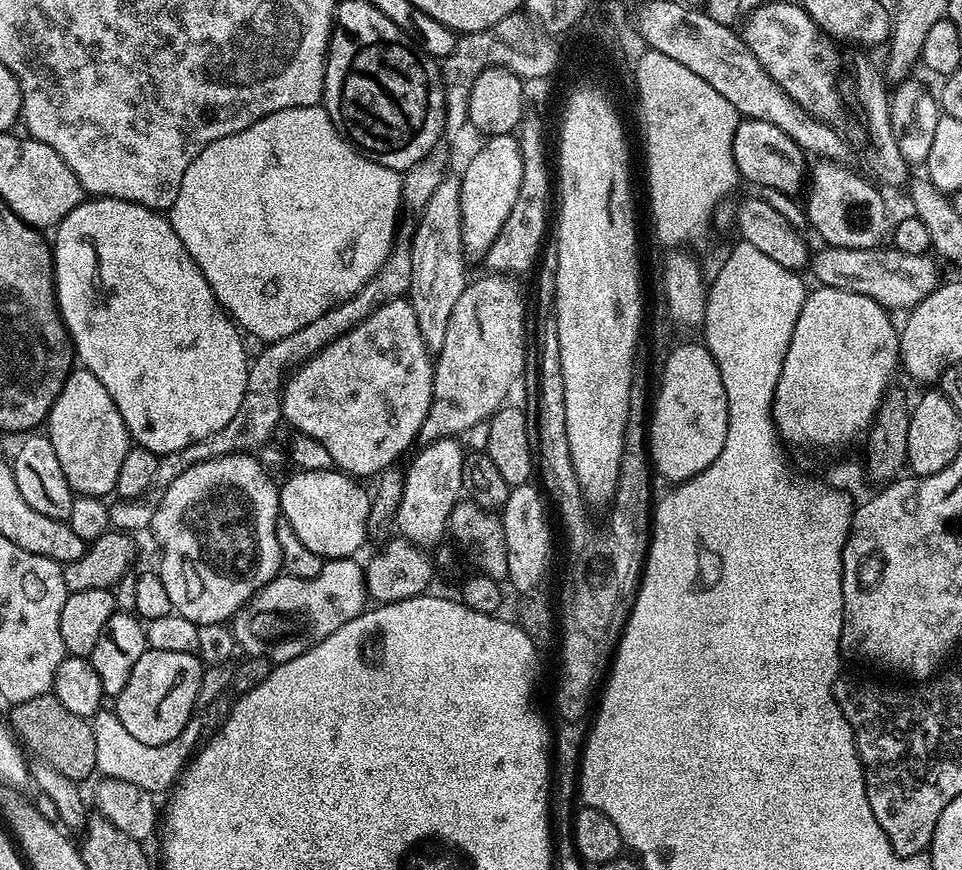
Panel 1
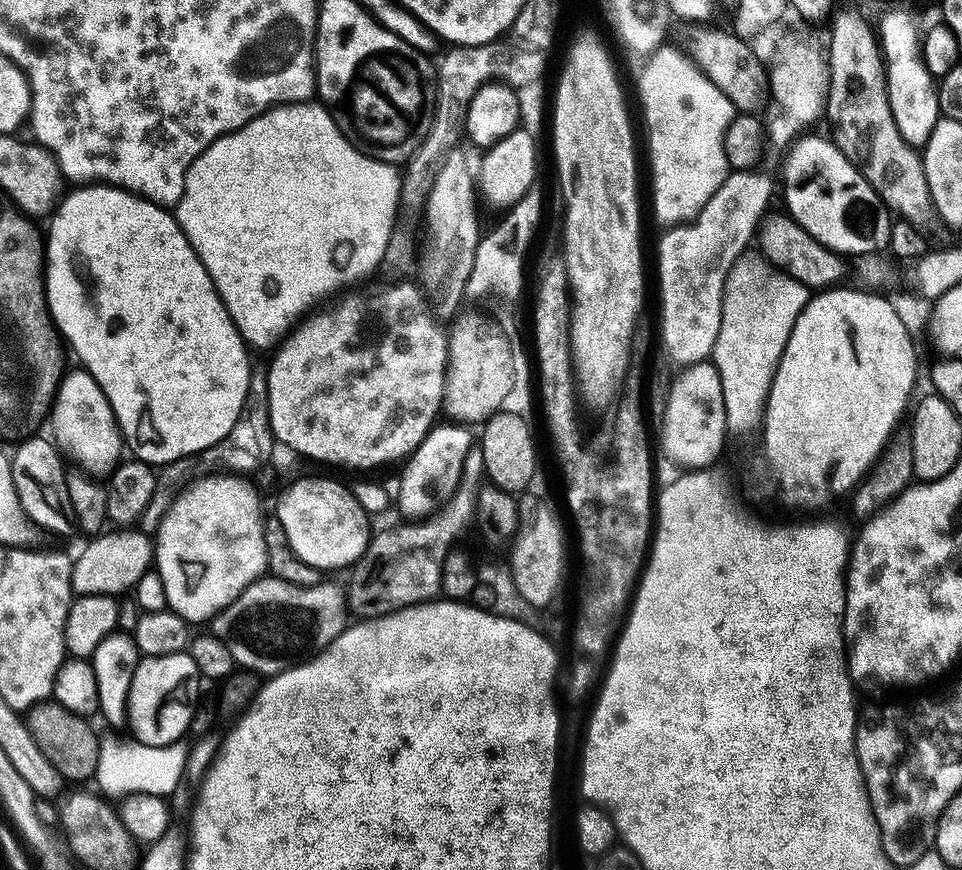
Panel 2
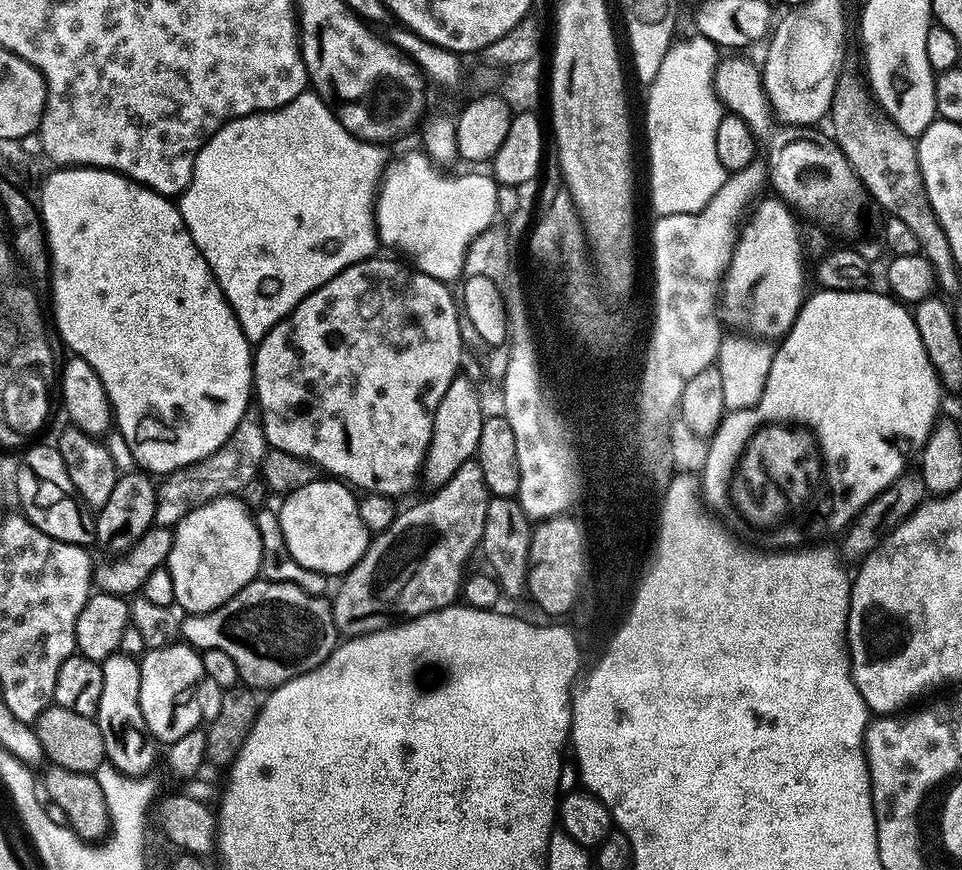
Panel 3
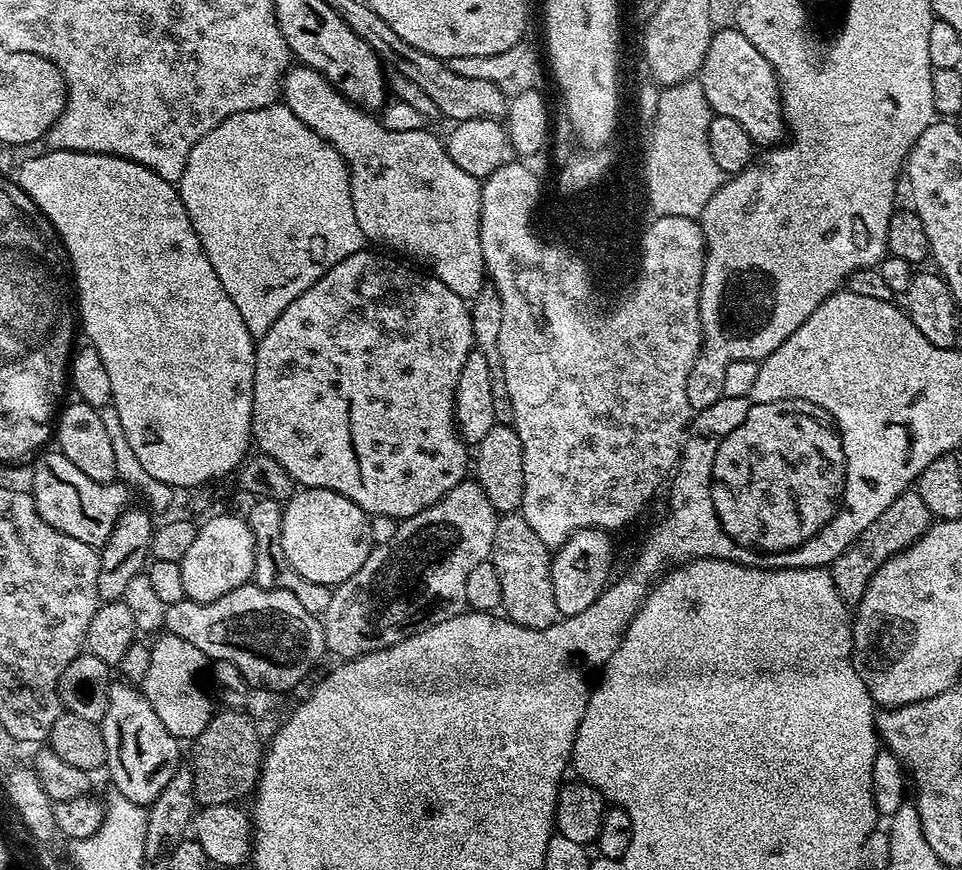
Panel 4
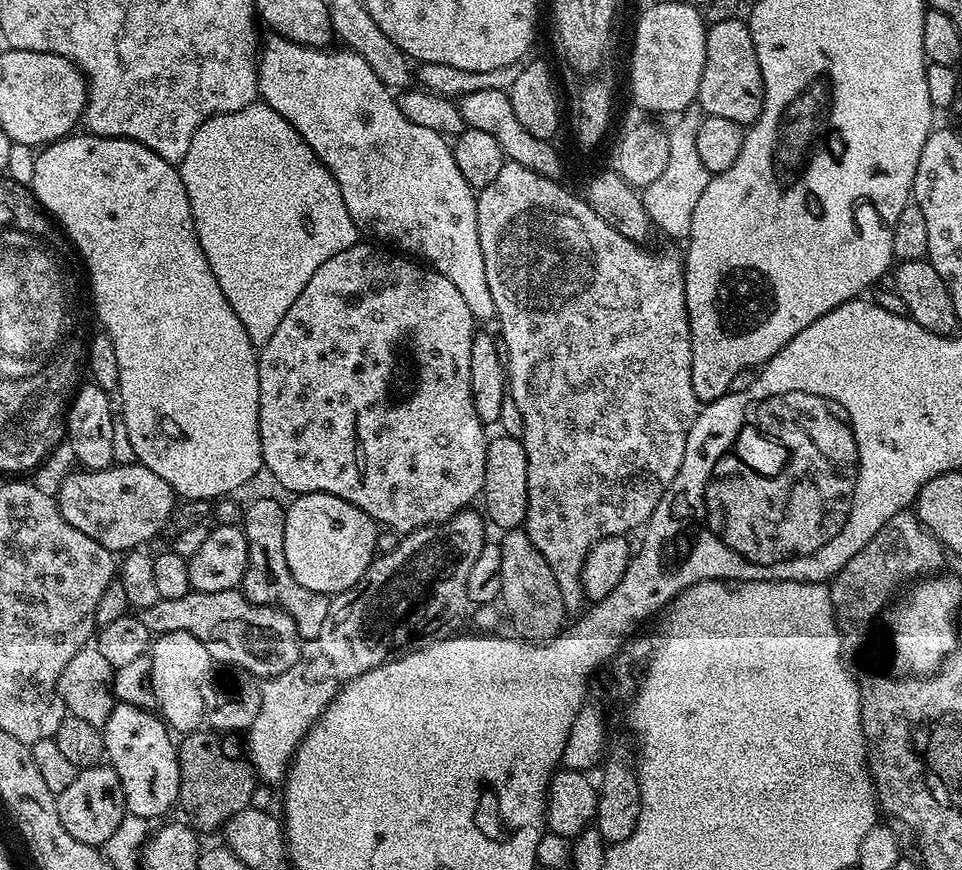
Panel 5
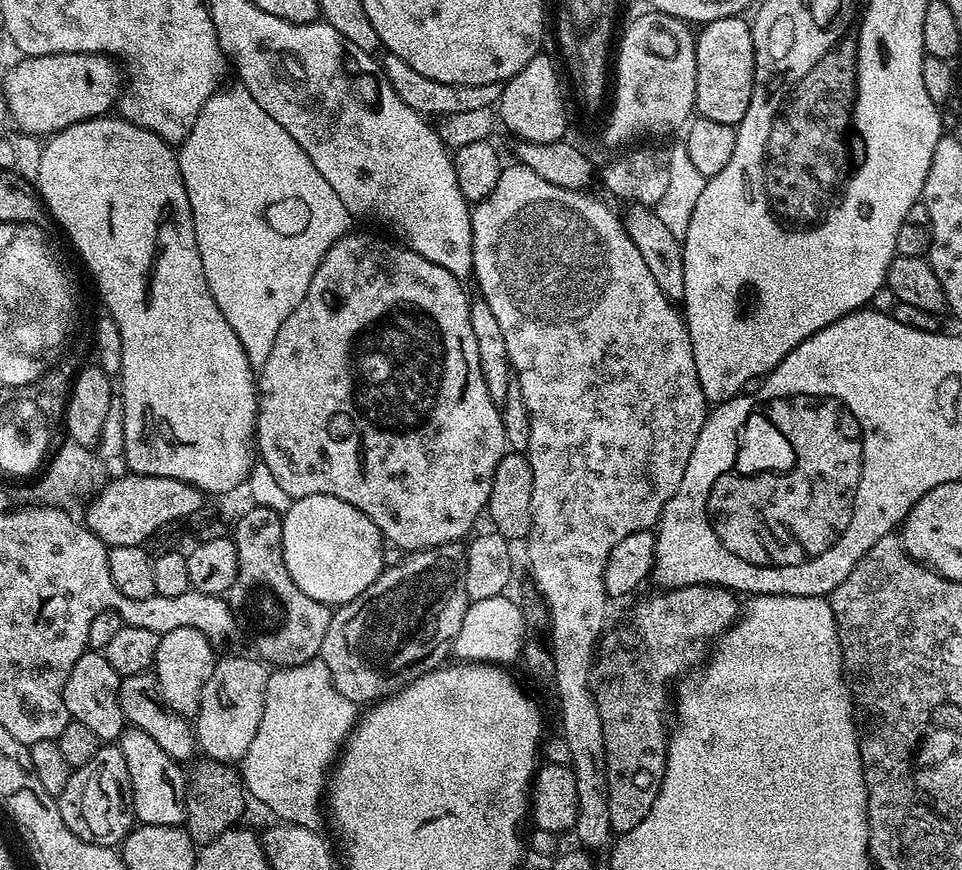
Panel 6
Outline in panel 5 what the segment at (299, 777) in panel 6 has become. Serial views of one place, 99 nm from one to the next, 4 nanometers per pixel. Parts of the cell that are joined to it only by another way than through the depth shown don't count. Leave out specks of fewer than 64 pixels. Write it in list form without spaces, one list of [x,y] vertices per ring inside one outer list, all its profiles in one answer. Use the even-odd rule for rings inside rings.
[[[319,654],[313,656],[301,659],[286,673],[267,677],[261,683],[259,714],[246,734],[248,757],[261,781],[276,784],[283,781],[297,745],[339,692],[339,679],[331,673],[327,660]]]

